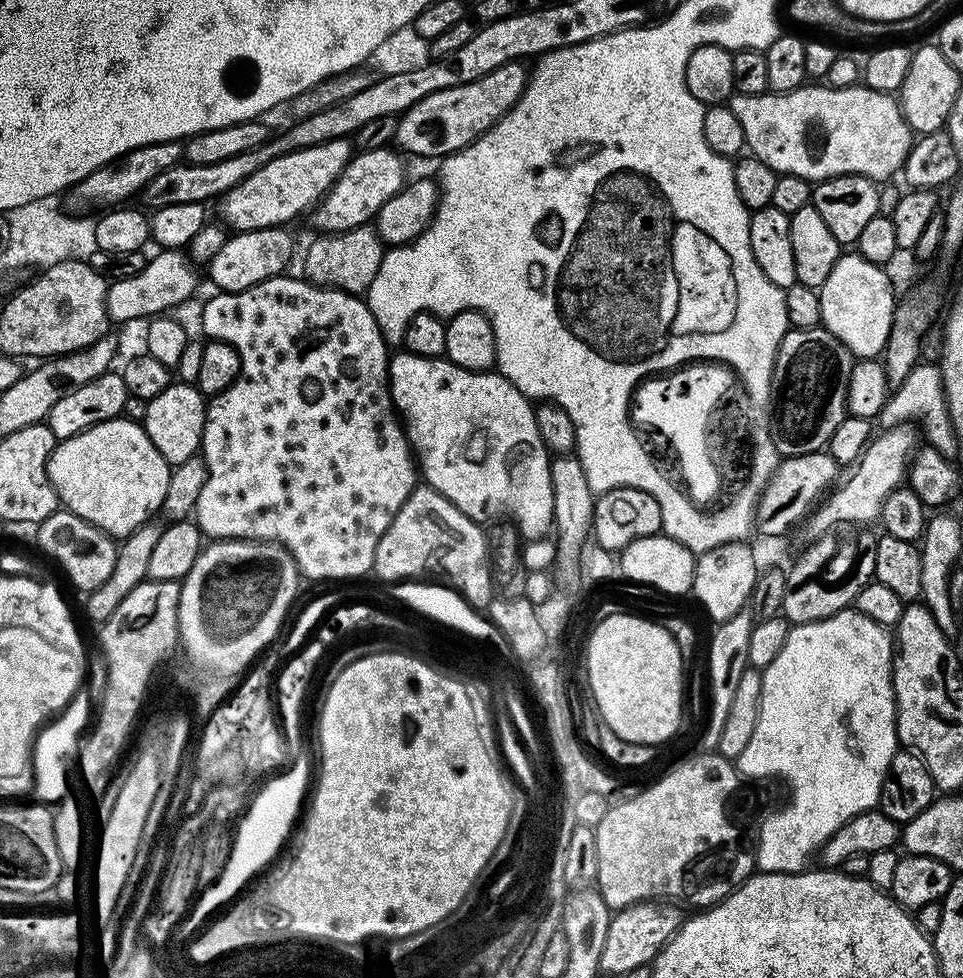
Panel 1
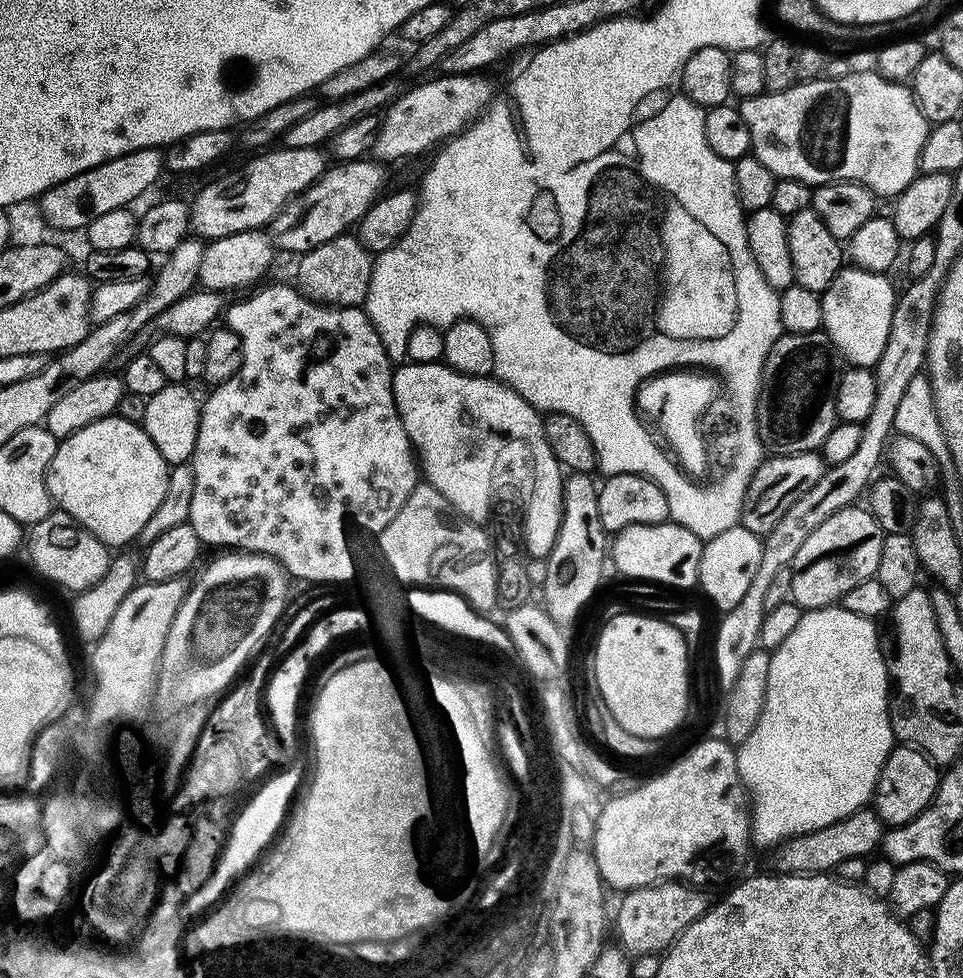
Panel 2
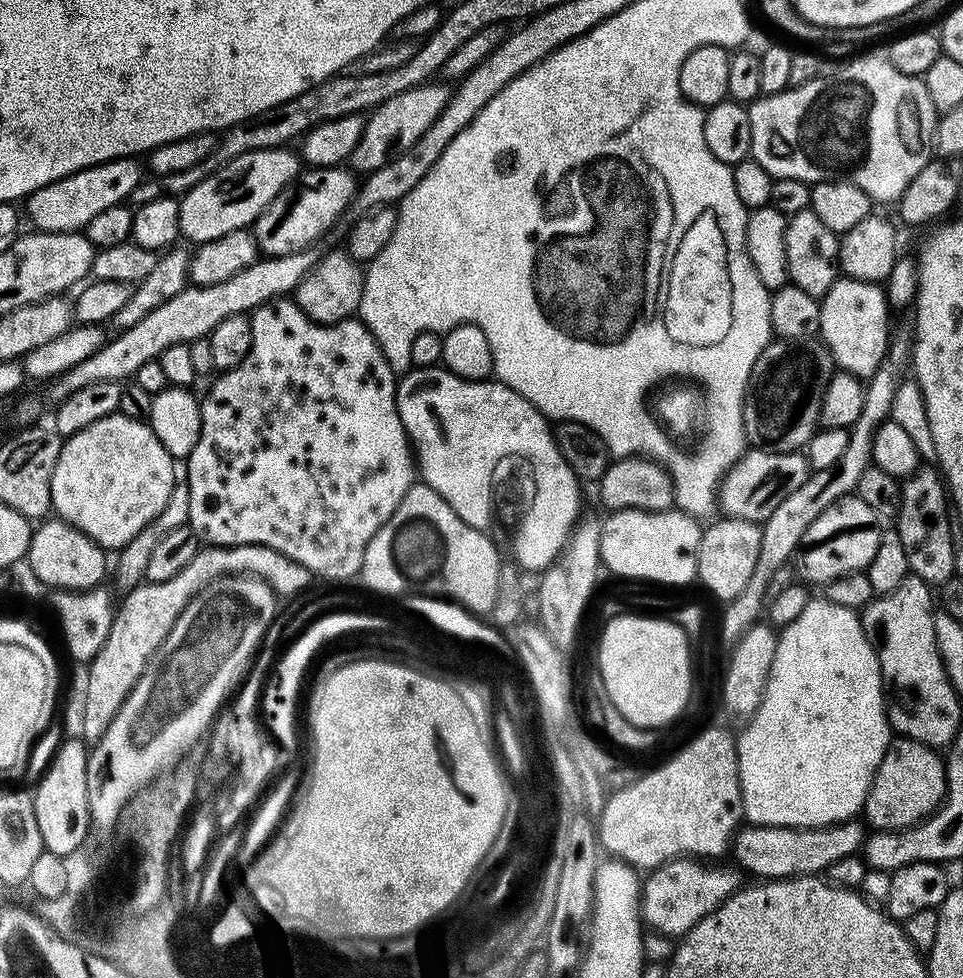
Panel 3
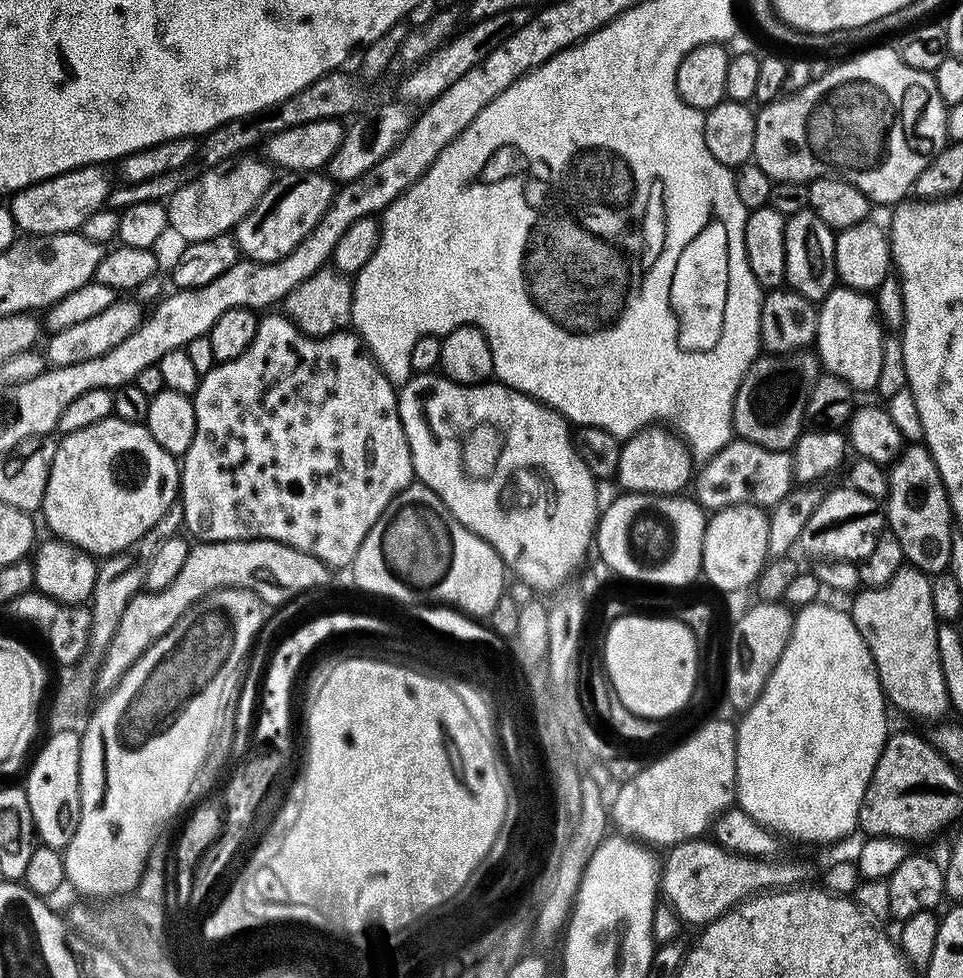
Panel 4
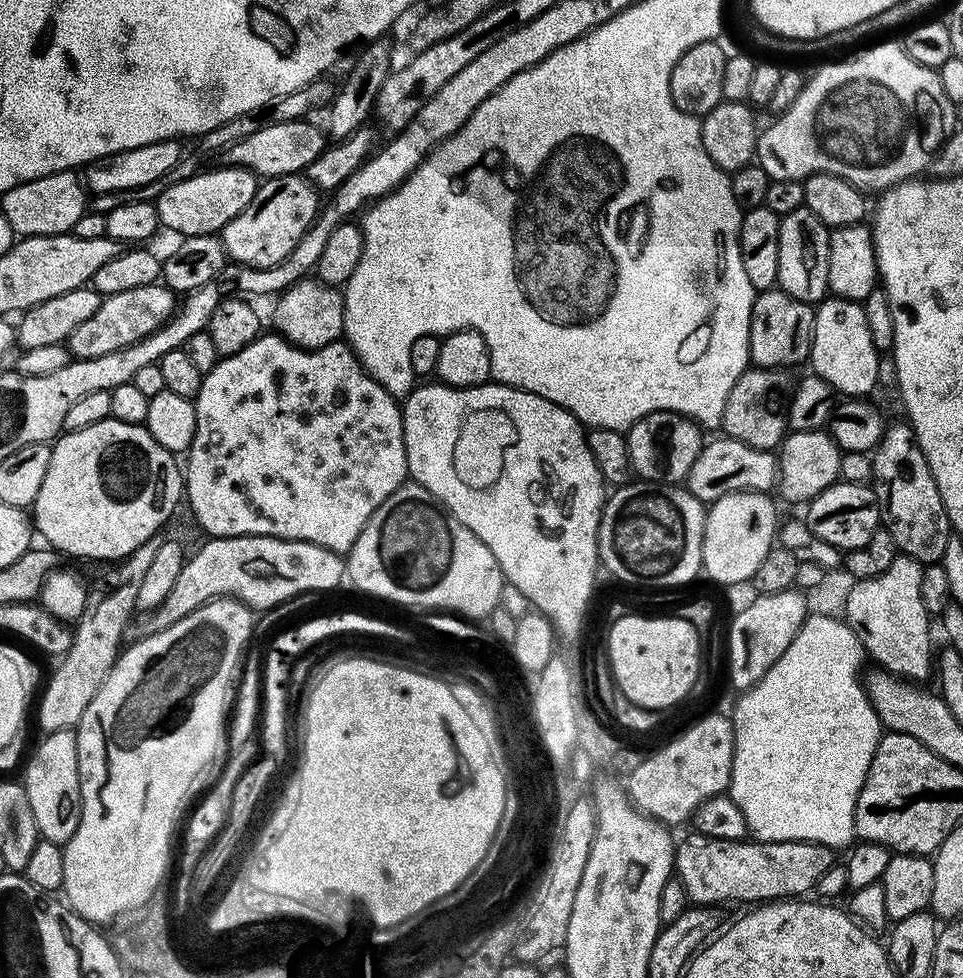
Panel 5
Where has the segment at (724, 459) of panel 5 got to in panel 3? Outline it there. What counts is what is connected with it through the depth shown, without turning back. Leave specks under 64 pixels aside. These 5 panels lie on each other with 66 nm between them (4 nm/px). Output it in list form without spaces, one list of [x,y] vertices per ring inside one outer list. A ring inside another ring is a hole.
[[[749,447],[729,467],[718,485],[719,511],[733,520],[749,520],[751,524],[763,525],[764,520],[774,514],[774,509],[788,495],[794,494],[794,490],[798,490],[798,486],[802,486],[809,475],[807,455],[800,452],[769,452],[766,448]]]

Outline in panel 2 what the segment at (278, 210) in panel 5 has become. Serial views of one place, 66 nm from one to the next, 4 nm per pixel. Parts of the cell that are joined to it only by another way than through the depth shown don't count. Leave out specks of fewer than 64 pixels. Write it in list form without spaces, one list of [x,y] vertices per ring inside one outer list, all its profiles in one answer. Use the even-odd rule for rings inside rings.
[[[371,158],[345,160],[332,165],[325,167],[324,173],[309,188],[290,198],[272,219],[270,235],[281,253],[303,254],[322,246],[322,242],[330,242],[330,238],[345,235],[351,224],[352,227],[359,225],[385,191],[385,165]]]

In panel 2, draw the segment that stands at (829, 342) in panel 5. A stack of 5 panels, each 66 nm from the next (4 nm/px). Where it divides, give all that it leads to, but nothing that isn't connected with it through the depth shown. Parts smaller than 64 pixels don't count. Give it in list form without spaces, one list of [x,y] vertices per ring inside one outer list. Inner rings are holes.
[[[855,266],[843,267],[830,286],[821,293],[822,328],[853,367],[875,367],[885,350],[890,320],[897,295],[887,275],[864,271]]]

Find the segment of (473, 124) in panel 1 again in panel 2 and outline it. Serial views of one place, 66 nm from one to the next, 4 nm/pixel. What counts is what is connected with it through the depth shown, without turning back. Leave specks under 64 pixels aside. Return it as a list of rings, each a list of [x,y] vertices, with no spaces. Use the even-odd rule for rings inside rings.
[[[440,74],[437,77],[437,80],[425,79],[415,83],[418,85],[409,92],[401,91],[388,105],[380,121],[377,137],[374,138],[370,151],[371,159],[391,166],[395,160],[408,160],[411,156],[420,156],[428,151],[431,153],[437,146],[443,145],[454,136],[459,136],[489,104],[493,103],[492,84],[487,80],[487,75]],[[424,82],[425,84],[420,84]]]

